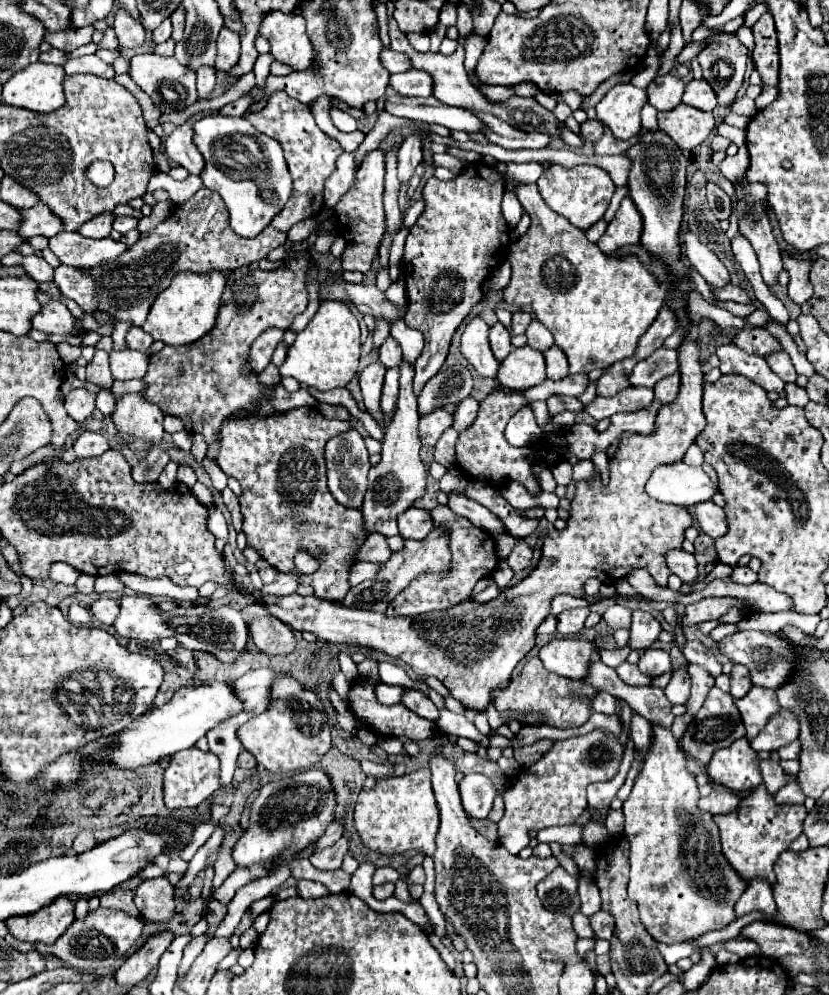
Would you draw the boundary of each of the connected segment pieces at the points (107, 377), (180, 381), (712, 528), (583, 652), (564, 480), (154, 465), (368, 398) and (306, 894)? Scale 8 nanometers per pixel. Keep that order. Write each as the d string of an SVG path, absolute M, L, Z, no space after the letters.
M95 352L93 362L87 364L87 382L99 386L101 390L111 390L113 376L109 370L109 354L107 352Z
M307 252L293 254L291 262L277 270L259 268L237 268L227 276L227 288L223 292L223 304L215 330L193 342L191 346L165 346L161 352L151 356L149 372L143 378L149 388L143 396L155 402L165 414L179 416L185 422L185 430L191 434L203 434L207 440L207 456L215 458L219 442L215 440L221 422L235 410L247 406L259 406L255 416L283 414L297 406L317 406L317 400L307 390L287 392L277 386L271 398L261 394L257 376L245 372L247 350L251 342L267 328L287 330L297 314L307 308L305 272L311 256Z
M703 502L699 506L693 506L693 516L697 520L697 526L709 534L713 540L727 534L727 516L725 510L719 508L713 502Z
M551 640L539 650L539 658L547 670L567 678L587 678L591 656L597 652L593 640Z
M557 462L551 470L553 470L553 478L557 480L557 484L567 486L571 482L571 464L569 462Z
M153 444L147 450L145 458L141 458L139 464L133 468L133 478L137 482L157 482L161 470L167 466L169 460L169 454L159 444Z
M379 362L375 364L369 364L361 376L359 376L359 384L361 384L361 392L363 392L363 402L365 402L365 408L367 412L379 422L383 424L383 412L379 408L379 402L381 402L381 388L383 388L383 376L385 376L385 370L383 366L379 366Z
M297 880L297 894L301 898L321 898L321 896L327 896L329 890L319 884L319 882L311 882L311 880Z

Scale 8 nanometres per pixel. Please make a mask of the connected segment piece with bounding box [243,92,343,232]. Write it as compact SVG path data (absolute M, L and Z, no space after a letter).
M275 92L269 98L269 104L253 114L245 114L247 118L259 132L267 134L269 138L277 140L285 152L285 160L293 178L293 192L289 196L289 202L285 208L273 218L271 226L287 232L293 224L305 220L305 218L315 218L323 210L323 184L335 170L335 160L339 154L343 154L343 148L337 140L329 138L317 124L315 118L309 110L307 104L301 104L299 100L289 98L283 92Z

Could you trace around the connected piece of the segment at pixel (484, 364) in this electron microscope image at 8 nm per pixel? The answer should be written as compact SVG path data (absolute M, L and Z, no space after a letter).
M481 318L469 320L461 336L461 354L481 376L495 378L499 360L495 360L495 356L491 354L487 336L489 336L489 326Z

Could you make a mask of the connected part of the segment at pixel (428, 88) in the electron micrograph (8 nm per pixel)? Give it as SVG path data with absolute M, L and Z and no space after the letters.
M407 70L391 74L391 86L401 96L433 96L433 80L423 70Z

